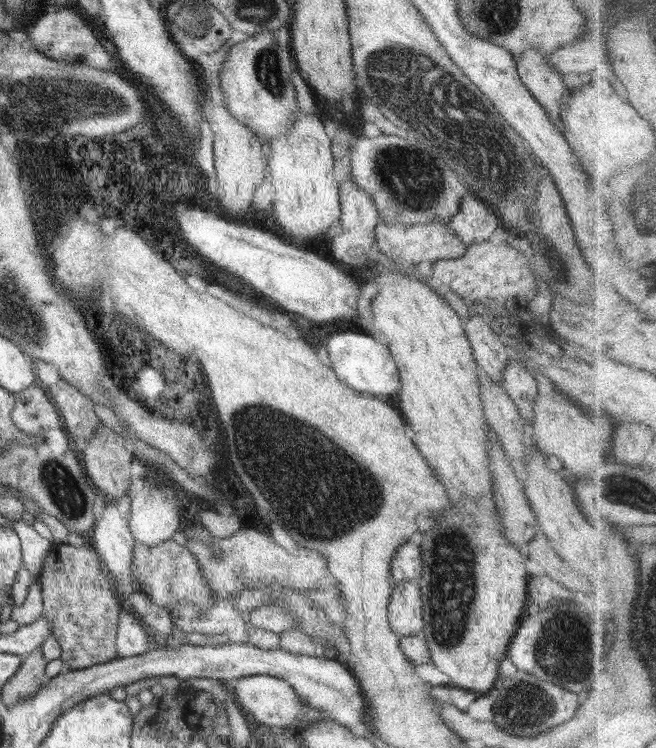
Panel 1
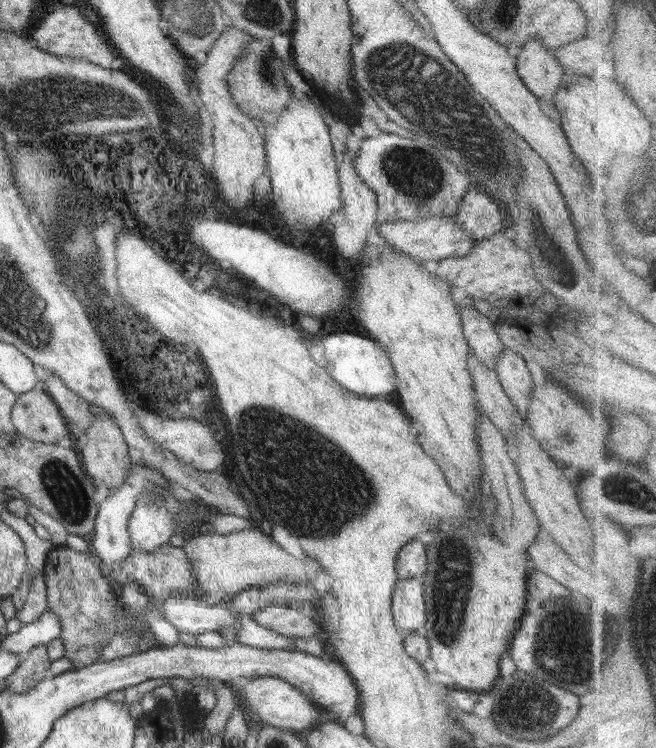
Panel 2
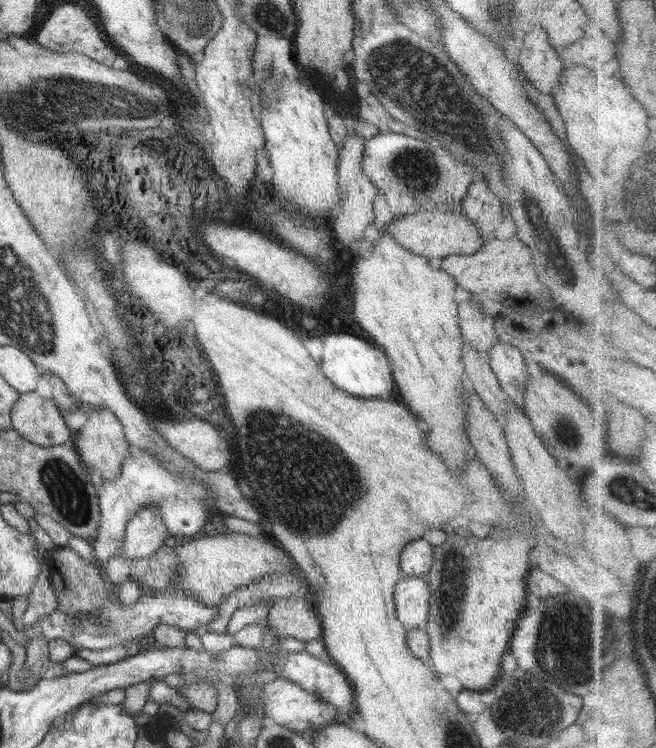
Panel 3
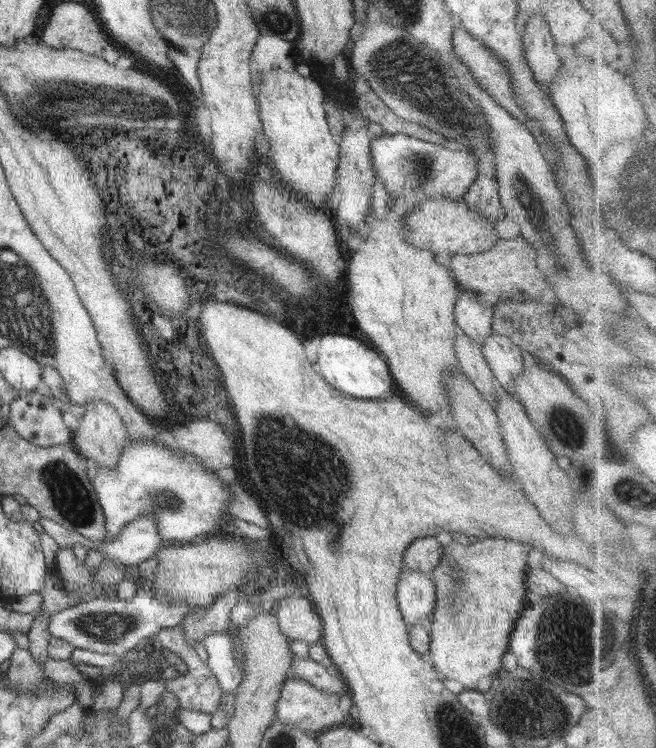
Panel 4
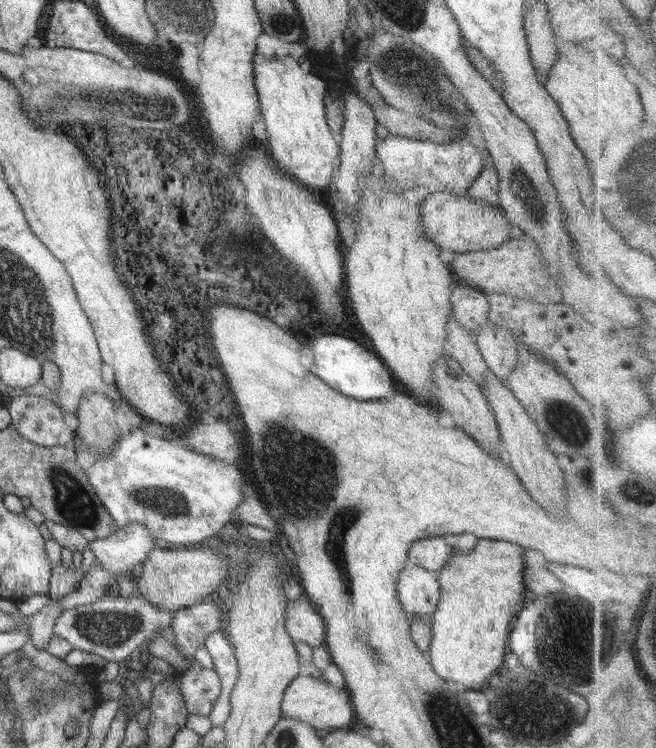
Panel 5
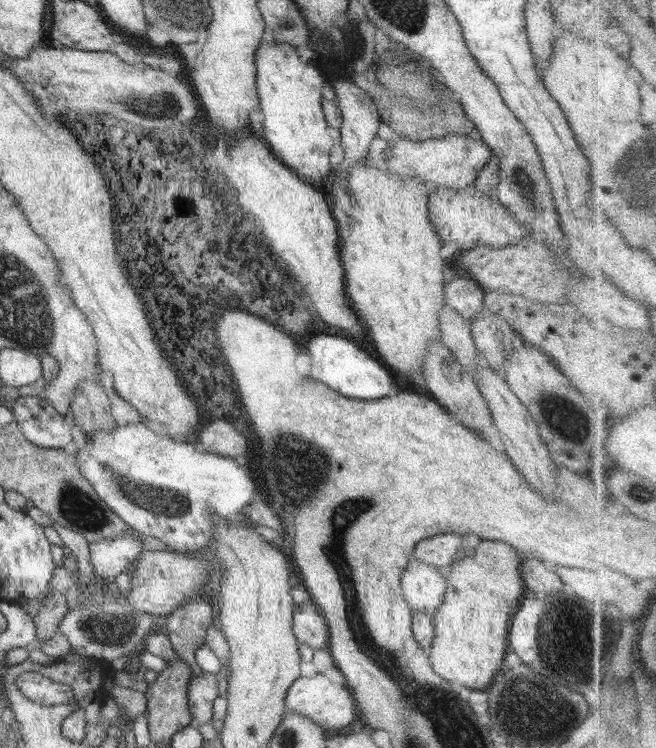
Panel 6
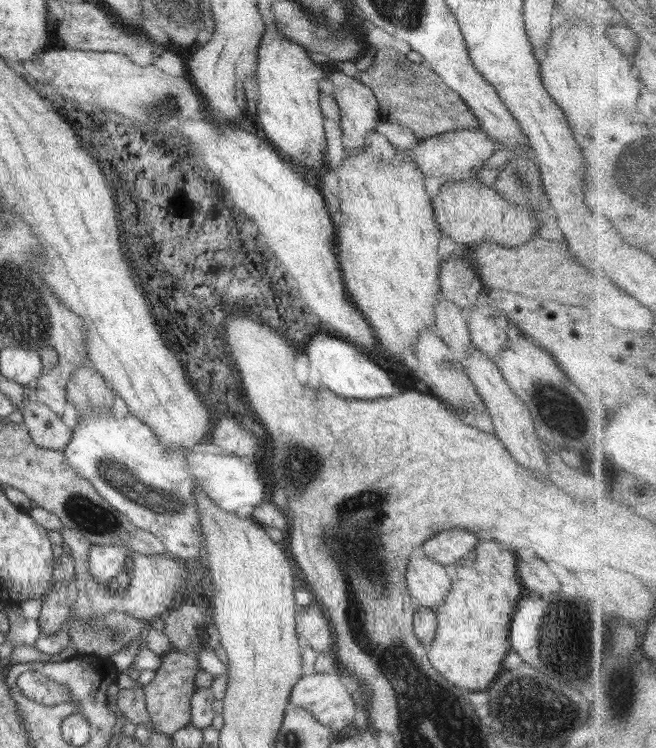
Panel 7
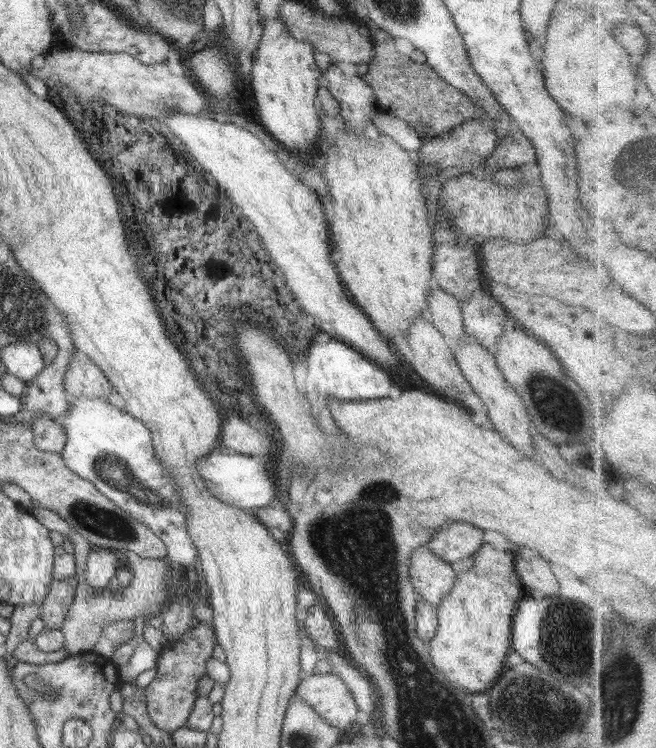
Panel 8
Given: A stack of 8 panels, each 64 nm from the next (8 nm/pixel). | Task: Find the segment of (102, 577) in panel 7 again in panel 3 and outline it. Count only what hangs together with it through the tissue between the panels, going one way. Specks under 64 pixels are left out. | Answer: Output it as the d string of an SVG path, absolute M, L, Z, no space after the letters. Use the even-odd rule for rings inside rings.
M144 506L126 525L120 557L128 560L148 558L165 544L168 537L162 512L156 506Z

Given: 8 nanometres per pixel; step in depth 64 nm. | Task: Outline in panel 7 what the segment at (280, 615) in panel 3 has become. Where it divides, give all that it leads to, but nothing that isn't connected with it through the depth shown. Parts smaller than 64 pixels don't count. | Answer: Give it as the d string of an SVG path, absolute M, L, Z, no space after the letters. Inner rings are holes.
M313 601L296 616L296 634L300 640L320 651L331 651L334 645L334 632L330 621L322 612L321 606Z

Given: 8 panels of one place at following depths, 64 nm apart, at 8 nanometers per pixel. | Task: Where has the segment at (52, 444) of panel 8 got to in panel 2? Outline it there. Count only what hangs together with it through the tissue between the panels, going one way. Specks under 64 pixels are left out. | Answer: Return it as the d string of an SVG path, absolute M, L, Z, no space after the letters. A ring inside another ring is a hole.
M34 389L18 395L12 407L11 421L22 436L44 444L55 444L60 438L73 435L54 400Z

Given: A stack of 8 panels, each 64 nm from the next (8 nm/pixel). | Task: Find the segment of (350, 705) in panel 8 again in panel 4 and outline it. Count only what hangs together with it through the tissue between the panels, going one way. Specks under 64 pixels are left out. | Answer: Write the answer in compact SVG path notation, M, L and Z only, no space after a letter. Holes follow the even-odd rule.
M287 678L282 682L280 696L276 702L276 720L290 726L311 732L328 729L332 726L343 726L350 717L347 703L336 693L326 693L310 685L306 679Z

